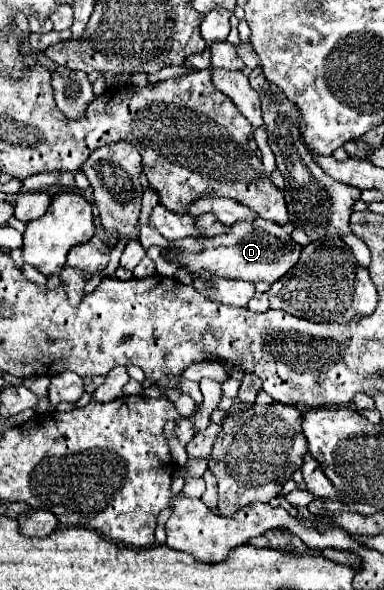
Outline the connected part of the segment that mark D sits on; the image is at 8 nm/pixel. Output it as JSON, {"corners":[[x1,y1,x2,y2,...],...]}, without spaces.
{"corners":[[150,188,144,190,142,196,142,212,140,212,140,244,146,248,148,258,156,264,156,272,160,276,174,278,180,268,186,268,190,274,198,274,200,270,208,270,216,276,234,278,234,280,250,280,250,282,268,282,274,284,280,280,300,258,302,246,296,244,290,234,284,232,284,228,276,222,256,218,256,220,240,220,240,224,228,226,226,234,210,236,194,240,192,236,180,238,180,240,166,240,156,230,148,228,146,220,152,212,152,208,158,204,156,192]]}

